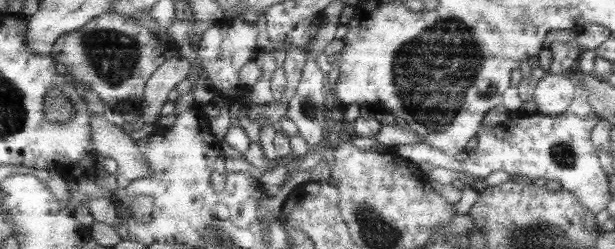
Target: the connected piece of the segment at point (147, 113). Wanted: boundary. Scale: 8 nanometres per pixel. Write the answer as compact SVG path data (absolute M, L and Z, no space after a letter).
M176 52L150 75L143 92L141 119L144 122L150 124L159 119L162 106L169 101L168 93L187 79L190 69L188 59Z

